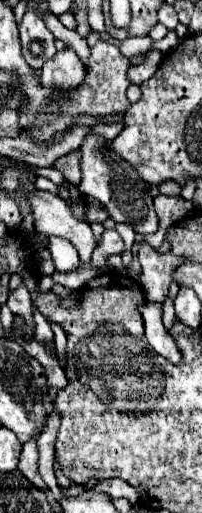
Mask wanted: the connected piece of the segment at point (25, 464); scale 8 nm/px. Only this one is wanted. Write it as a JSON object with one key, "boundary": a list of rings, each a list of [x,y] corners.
{"boundary":[[[30,440],[24,444],[22,448],[22,454],[20,454],[20,464],[18,464],[20,472],[40,490],[46,490],[46,484],[44,480],[40,478],[38,474],[38,450],[36,450],[36,442]]]}

